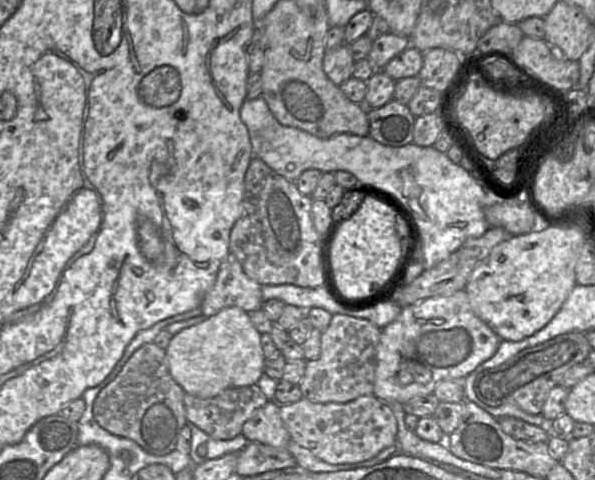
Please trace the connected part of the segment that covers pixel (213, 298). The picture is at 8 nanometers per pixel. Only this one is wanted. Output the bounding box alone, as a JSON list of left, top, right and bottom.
[200,252,263,317]

